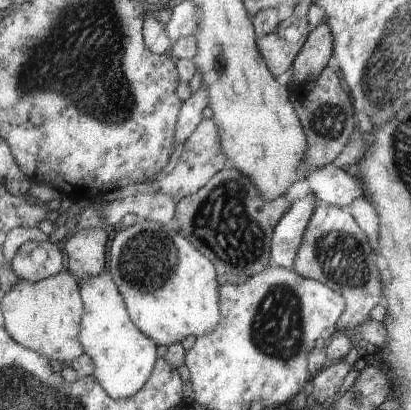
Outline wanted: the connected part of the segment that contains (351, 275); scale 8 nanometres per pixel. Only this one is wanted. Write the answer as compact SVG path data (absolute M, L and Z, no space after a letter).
M317 202L299 244L295 272L303 274L307 280L323 282L347 298L347 314L339 320L339 332L343 334L351 334L351 328L367 322L371 310L383 302L381 276L371 242L355 218L345 212L345 208Z

